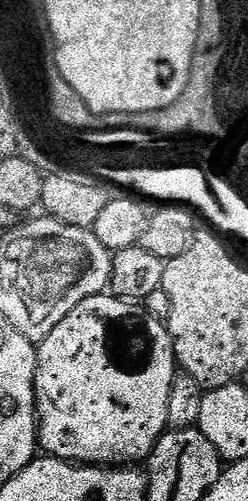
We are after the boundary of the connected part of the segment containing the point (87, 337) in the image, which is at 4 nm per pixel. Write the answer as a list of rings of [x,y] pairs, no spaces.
[[[107,292],[88,296],[48,336],[37,343],[38,363],[36,364],[36,380],[34,381],[34,402],[38,405],[38,441],[43,451],[52,458],[61,458],[64,462],[75,464],[142,464],[150,457],[154,445],[168,429],[168,396],[172,392],[172,384],[176,373],[174,342],[170,339],[167,323],[161,318],[152,316],[141,305],[127,302],[125,298],[116,298]]]

